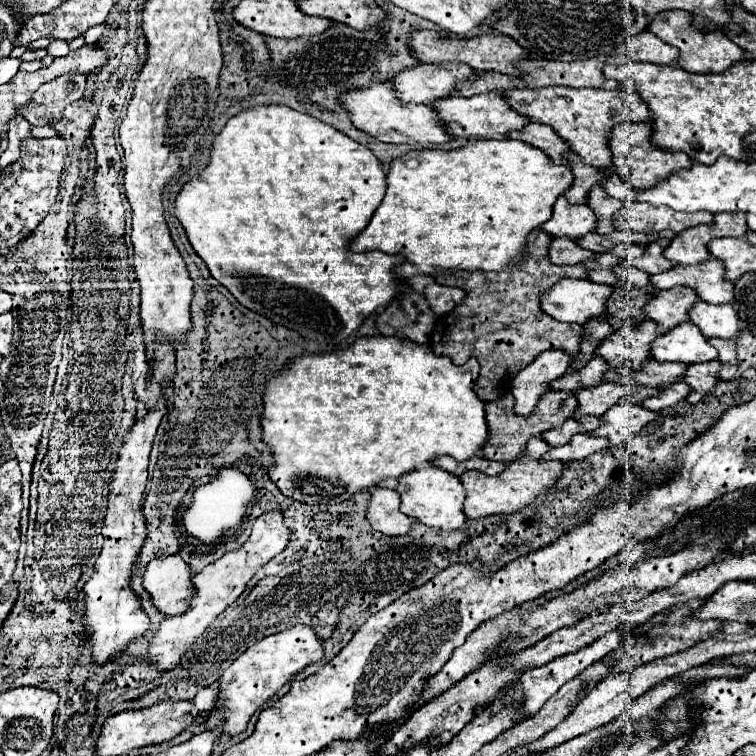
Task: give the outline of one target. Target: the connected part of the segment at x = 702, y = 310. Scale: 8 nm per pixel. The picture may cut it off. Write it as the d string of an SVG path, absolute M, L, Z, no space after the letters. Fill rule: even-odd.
M699 301L689 311L689 319L709 339L711 337L735 339L737 333L741 333L737 311L731 305L711 305L711 303Z

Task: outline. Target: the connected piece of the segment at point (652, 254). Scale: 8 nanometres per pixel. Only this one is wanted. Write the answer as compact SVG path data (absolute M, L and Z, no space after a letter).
M655 241L655 243L649 243L649 253L643 255L641 259L633 259L633 261L623 261L623 265L629 265L629 267L637 267L637 269L643 269L651 275L655 273L661 273L661 271L667 271L669 267L673 267L675 263L665 259L663 255L663 247Z

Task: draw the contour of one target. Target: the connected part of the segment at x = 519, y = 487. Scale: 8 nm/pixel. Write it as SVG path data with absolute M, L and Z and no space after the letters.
M537 437L527 443L527 453L521 459L507 465L507 469L495 477L483 475L481 471L463 473L459 479L467 491L465 507L463 507L465 515L471 519L477 519L477 517L487 517L487 515L497 515L497 513L515 513L515 511L523 509L525 505L531 505L531 501L535 501L541 493L547 493L547 489L551 489L553 483L559 481L559 477L565 469L565 463L545 461L541 457L549 449L551 449L551 445L547 441L543 441L541 437Z

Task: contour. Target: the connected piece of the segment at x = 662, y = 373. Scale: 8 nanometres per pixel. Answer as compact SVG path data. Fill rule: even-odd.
M647 361L641 373L635 373L635 379L637 383L647 387L665 387L665 385L681 381L681 373L685 373L685 369L687 365L681 365L681 363Z

